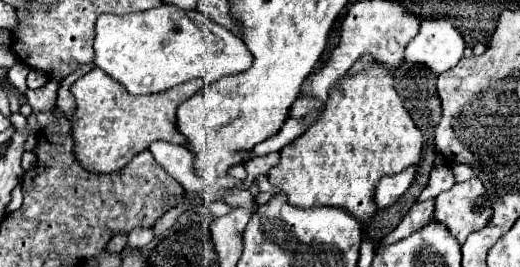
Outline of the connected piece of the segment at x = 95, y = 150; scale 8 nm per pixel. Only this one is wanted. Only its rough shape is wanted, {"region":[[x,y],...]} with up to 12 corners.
{"region":[[98,69],[70,87],[74,155],[114,173],[154,141],[184,145],[192,81],[136,97]]}

